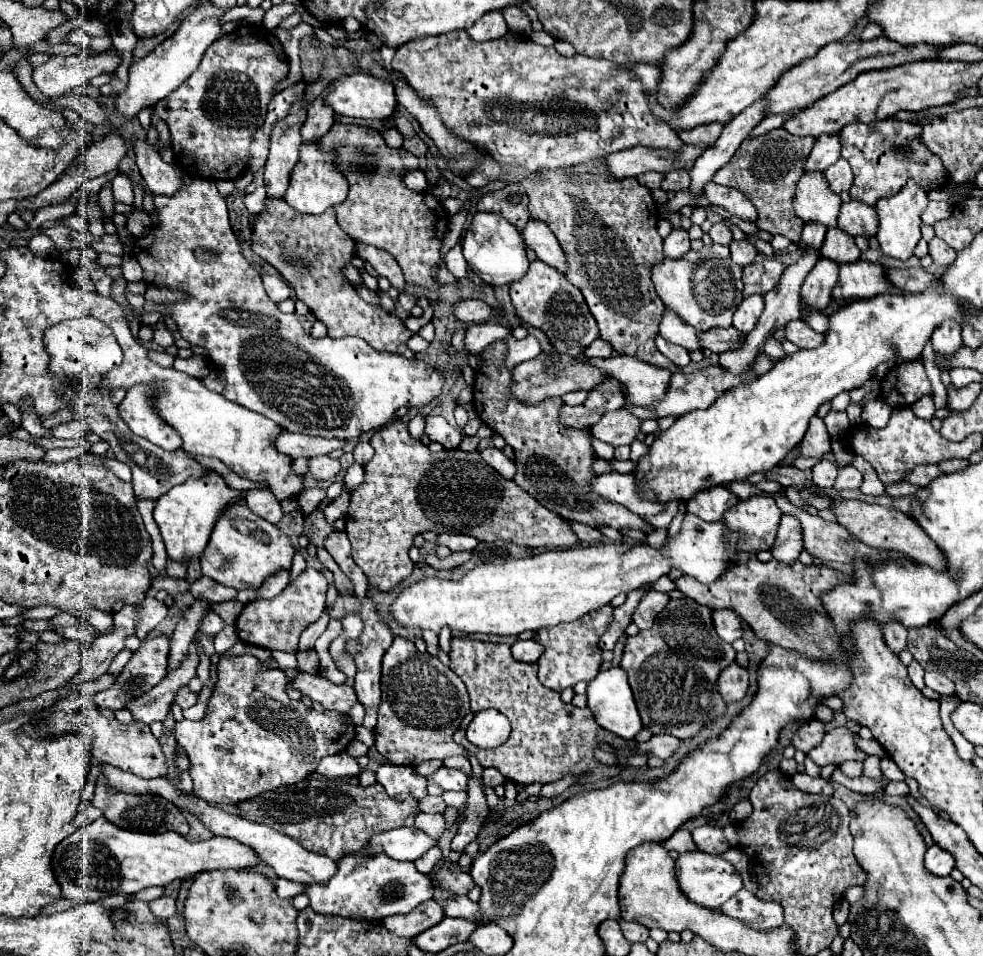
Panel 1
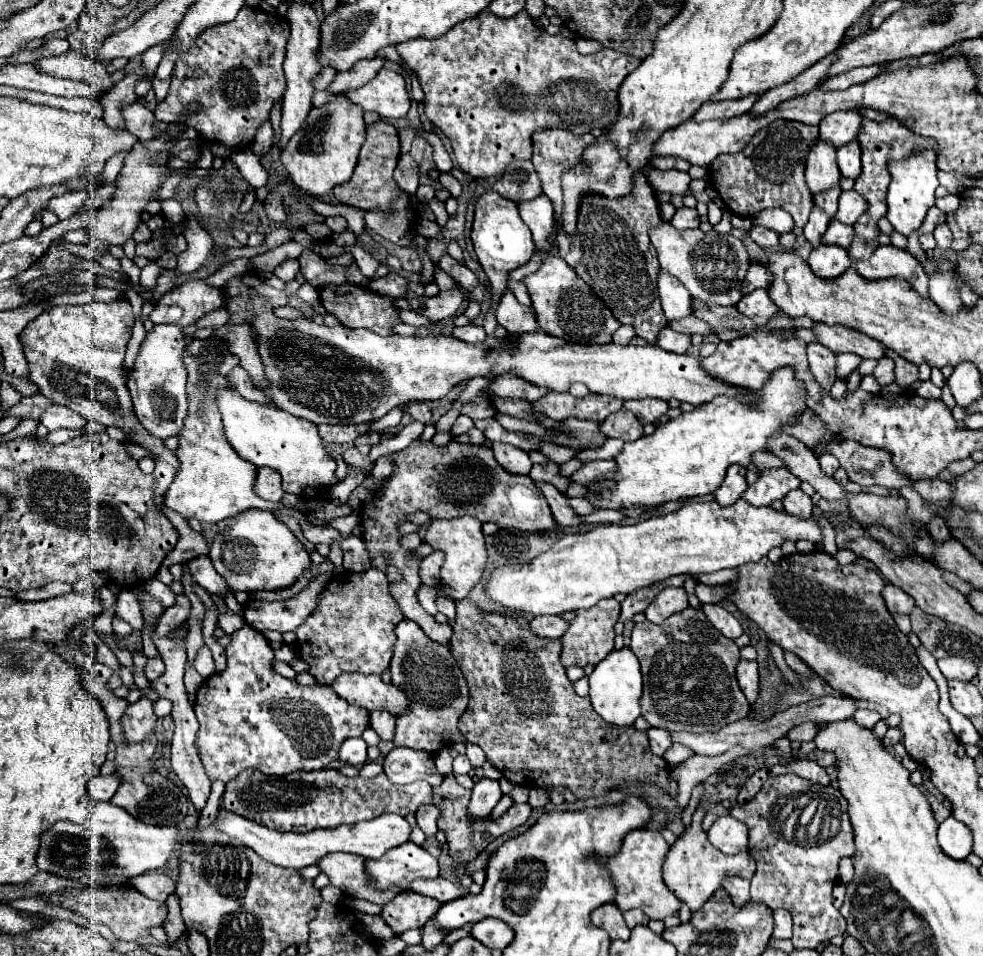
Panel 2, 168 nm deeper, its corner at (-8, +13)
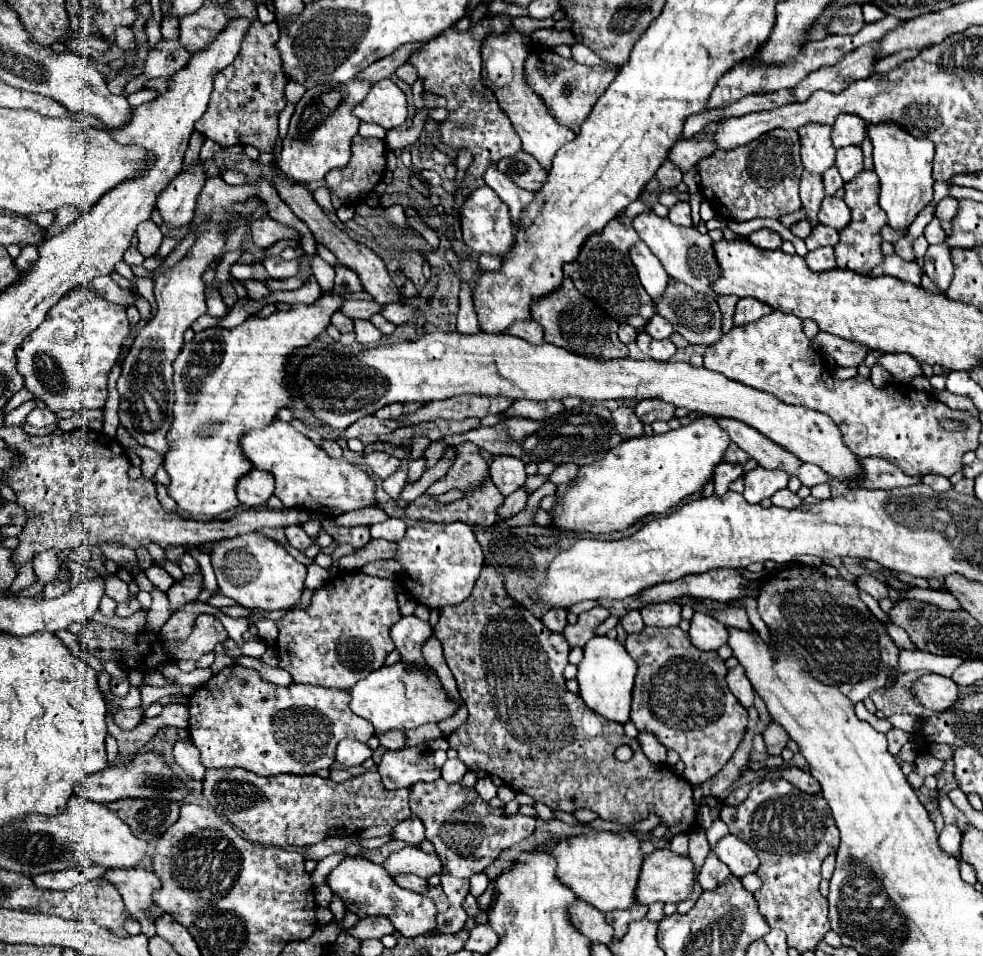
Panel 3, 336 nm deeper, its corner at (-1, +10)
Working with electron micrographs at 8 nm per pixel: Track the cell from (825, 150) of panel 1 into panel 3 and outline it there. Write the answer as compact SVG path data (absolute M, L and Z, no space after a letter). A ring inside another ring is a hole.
M840 115L832 125L834 147L840 149L846 145L860 145L864 141L864 129L866 129L866 121L862 121L862 117Z

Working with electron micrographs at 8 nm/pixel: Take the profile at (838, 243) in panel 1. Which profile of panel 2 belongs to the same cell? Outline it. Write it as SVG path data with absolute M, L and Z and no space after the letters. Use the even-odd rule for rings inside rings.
M831 220L827 232L823 234L823 244L843 246L847 250L851 246L851 242L853 242L853 226L847 226L839 220Z

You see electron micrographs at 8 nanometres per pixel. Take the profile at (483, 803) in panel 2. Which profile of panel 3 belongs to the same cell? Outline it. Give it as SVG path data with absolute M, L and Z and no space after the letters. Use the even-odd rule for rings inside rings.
M490 777L478 779L478 783L474 785L474 789L478 791L478 795L480 795L484 801L490 801L490 799L496 797L496 793L498 793L498 787L494 785L494 781L492 781Z

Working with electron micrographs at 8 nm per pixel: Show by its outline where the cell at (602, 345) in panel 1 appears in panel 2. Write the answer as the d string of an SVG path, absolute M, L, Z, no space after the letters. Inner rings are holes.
M619 326L613 334L613 342L615 344L629 344L631 338L635 338L635 330L633 326Z

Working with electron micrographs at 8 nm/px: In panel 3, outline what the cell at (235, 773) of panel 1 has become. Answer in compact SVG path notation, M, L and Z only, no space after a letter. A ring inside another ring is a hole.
M232 665L214 675L206 685L196 689L188 701L190 709L190 739L200 749L202 765L206 769L224 769L224 767L242 767L256 775L272 777L280 773L294 775L314 775L320 769L330 769L334 763L336 745L350 737L366 743L374 735L370 721L352 713L350 693L342 689L322 689L316 685L298 685L278 687L260 679L258 671L246 669L242 665Z

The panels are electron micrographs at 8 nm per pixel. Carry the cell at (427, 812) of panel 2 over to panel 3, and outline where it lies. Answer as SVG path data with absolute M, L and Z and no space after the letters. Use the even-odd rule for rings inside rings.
M408 819L398 823L392 831L390 831L392 839L400 839L408 845L420 845L424 841L424 825L420 819Z

